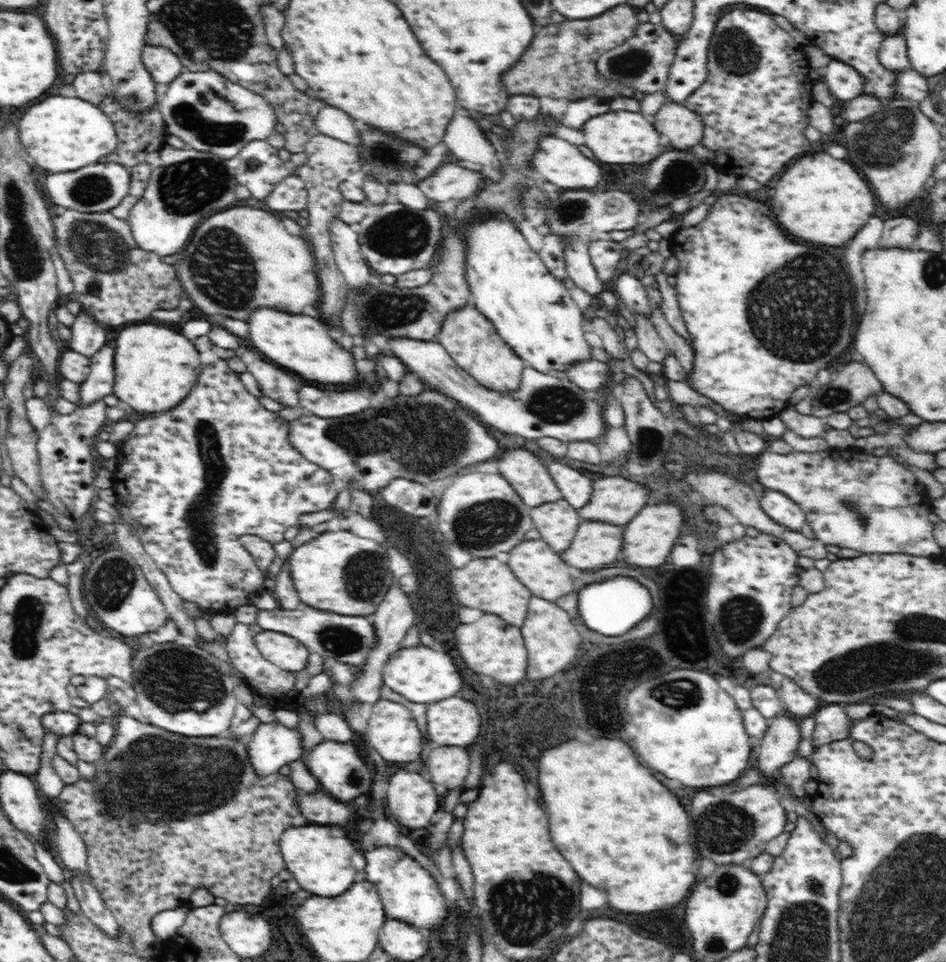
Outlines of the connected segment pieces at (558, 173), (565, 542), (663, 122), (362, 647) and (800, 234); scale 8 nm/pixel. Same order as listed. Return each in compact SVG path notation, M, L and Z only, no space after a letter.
M554 135L546 136L542 138L538 143L538 150L534 152L532 156L532 164L536 171L544 176L546 180L549 180L552 184L559 186L560 189L568 190L588 190L588 188L594 189L594 186L602 180L602 172L600 172L600 166L586 158L577 146L574 146L563 138L556 137Z
M563 498L532 507L531 518L533 526L540 533L540 540L546 542L556 553L562 553L571 546L581 524L577 510Z
M666 102L651 118L660 136L666 136L669 148L690 149L702 138L700 115L688 110L682 104Z
M277 607L272 610L258 609L255 620L263 630L296 638L297 641L307 646L309 651L320 655L326 661L338 661L354 666L360 666L367 661L368 652L378 640L375 635L375 627L365 617L345 617L325 610L312 610L312 608L290 610Z
M824 152L796 160L770 188L770 194L772 212L780 226L788 230L788 234L814 244L844 246L858 234L868 218L878 212L874 193L864 178L860 178L848 162Z

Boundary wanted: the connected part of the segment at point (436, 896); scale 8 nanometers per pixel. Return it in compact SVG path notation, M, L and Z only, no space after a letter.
M379 845L362 850L366 861L366 878L378 891L386 917L389 920L405 922L416 928L438 928L448 918L448 908L444 904L442 891L438 890L436 880L415 859L398 847Z

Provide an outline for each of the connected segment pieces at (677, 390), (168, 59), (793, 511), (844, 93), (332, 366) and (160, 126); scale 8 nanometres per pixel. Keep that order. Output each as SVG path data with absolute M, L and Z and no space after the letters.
M668 378L666 385L669 393L668 398L675 407L684 404L690 404L694 408L706 407L714 411L718 417L728 419L728 421L732 421L734 424L739 424L743 419L741 416L729 413L725 408L722 408L722 406L707 396L696 392L692 386L684 383L684 381L674 381L672 378Z
M144 46L141 54L144 67L160 88L169 85L184 72L180 60L168 48Z
M770 489L770 492L759 498L759 501L765 514L779 526L798 532L806 524L804 511L781 492Z
M833 59L822 71L829 92L838 100L852 100L863 94L864 77L852 66Z
M258 308L250 320L250 340L252 344L272 362L290 368L306 380L318 380L322 384L356 384L362 378L356 370L354 356L340 344L328 338L328 328L304 314L284 314L270 308Z
M106 96L106 100L101 101L97 106L102 108L104 113L111 118L118 144L116 144L116 148L110 154L98 158L98 163L116 162L121 166L130 168L146 163L146 154L159 151L165 144L164 139L167 134L163 116L159 111L159 104L160 100L157 98L157 104L154 107L129 112L128 110L120 110L120 106L116 106L116 102L112 102L112 96Z

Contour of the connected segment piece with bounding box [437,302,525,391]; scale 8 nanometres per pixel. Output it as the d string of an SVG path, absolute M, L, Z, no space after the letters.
M472 302L458 308L444 319L437 334L439 343L447 353L458 363L460 368L467 371L480 385L495 391L516 391L521 383L524 361L512 350L508 343L496 334L495 326L488 321Z

